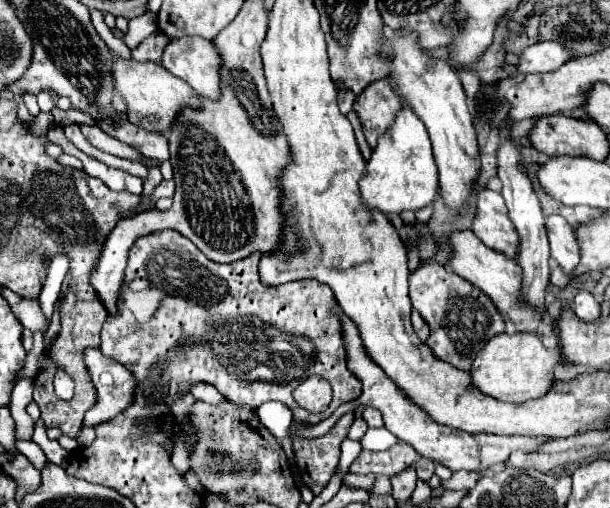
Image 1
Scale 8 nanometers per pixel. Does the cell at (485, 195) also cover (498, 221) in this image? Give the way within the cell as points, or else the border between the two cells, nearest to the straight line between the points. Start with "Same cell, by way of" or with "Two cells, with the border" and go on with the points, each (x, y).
Same cell, by way of (494, 217)

